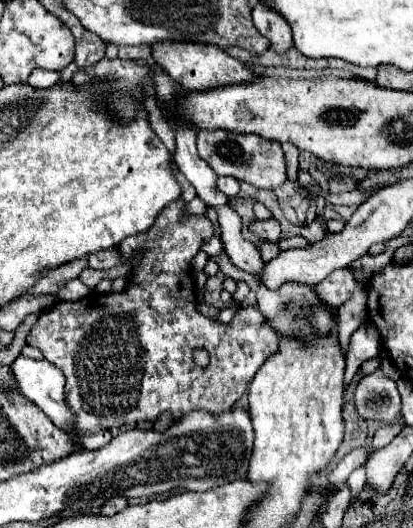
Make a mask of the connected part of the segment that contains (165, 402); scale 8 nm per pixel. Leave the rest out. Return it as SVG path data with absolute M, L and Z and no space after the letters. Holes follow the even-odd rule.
M183 201L169 203L149 233L129 237L117 245L121 263L129 263L135 257L139 259L139 265L127 275L125 291L89 295L83 301L59 301L39 315L27 335L27 345L41 349L45 359L65 373L67 403L77 417L77 429L83 433L99 433L137 421L157 421L165 411L171 411L173 421L179 421L191 411L215 415L229 411L243 397L245 389L249 389L249 383L265 359L277 351L277 333L273 333L255 307L239 307L233 321L227 325L203 317L197 311L191 259L201 251L201 245L213 237L213 223L205 215L185 215L183 209ZM195 347L209 351L209 367L199 369L193 363L191 353Z

